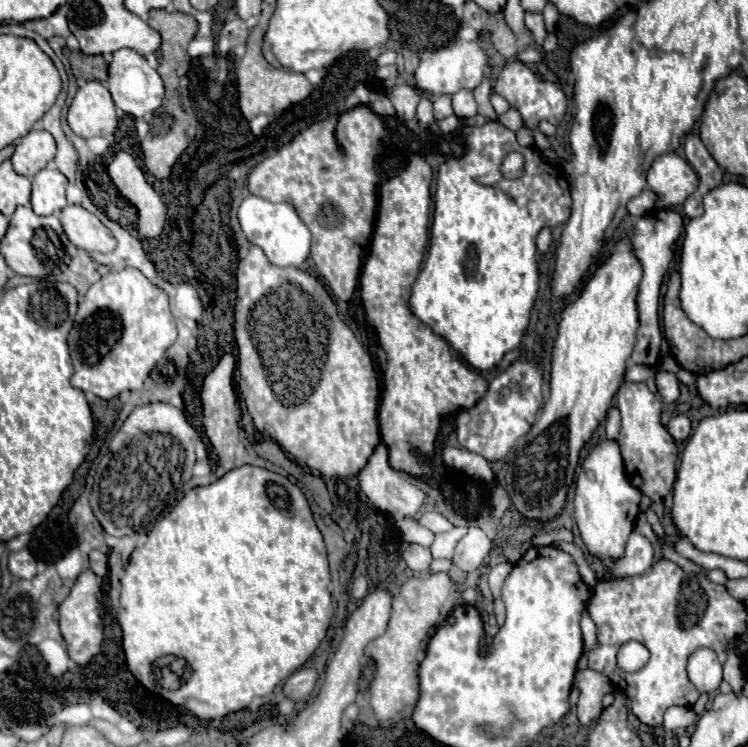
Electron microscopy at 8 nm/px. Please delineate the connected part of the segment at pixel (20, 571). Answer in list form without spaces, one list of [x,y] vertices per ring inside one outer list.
[[[28,549],[10,553],[10,557],[8,557],[8,569],[10,569],[12,577],[32,579],[36,575],[36,559],[32,557],[32,553]]]

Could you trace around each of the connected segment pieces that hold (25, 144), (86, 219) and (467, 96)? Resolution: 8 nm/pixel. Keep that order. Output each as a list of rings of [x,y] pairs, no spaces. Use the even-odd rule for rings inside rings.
[[[28,131],[24,137],[16,141],[16,149],[12,155],[12,167],[16,173],[24,177],[36,175],[40,169],[54,159],[56,143],[48,131]]]
[[[78,205],[64,207],[60,211],[60,223],[70,243],[78,249],[108,253],[116,247],[112,233],[92,213]]]
[[[462,89],[460,93],[452,95],[452,107],[458,117],[472,117],[476,115],[476,101],[470,89]]]

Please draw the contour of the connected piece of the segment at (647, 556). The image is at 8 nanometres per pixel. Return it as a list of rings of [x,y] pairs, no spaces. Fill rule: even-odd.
[[[632,533],[626,543],[626,553],[622,559],[612,563],[610,571],[614,577],[634,577],[644,575],[654,561],[654,549],[650,541],[638,533]]]

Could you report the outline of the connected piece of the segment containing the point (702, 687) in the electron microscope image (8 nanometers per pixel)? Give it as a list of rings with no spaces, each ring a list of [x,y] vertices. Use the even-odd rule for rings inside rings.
[[[698,649],[690,655],[688,679],[700,693],[718,693],[718,687],[722,683],[722,665],[712,649]]]

